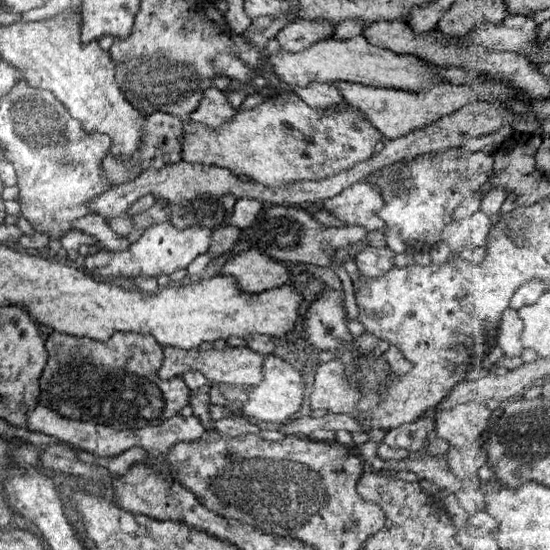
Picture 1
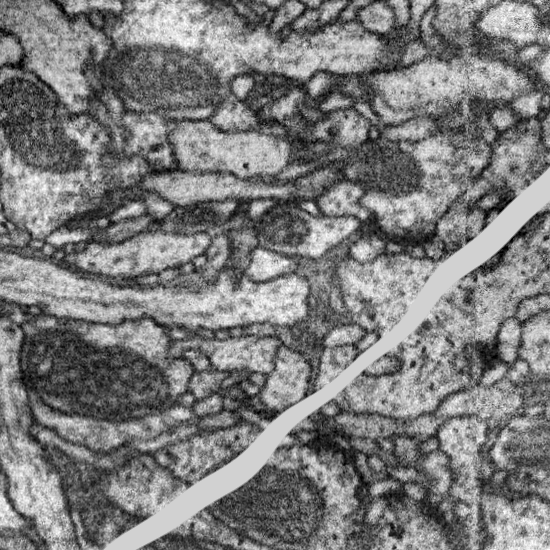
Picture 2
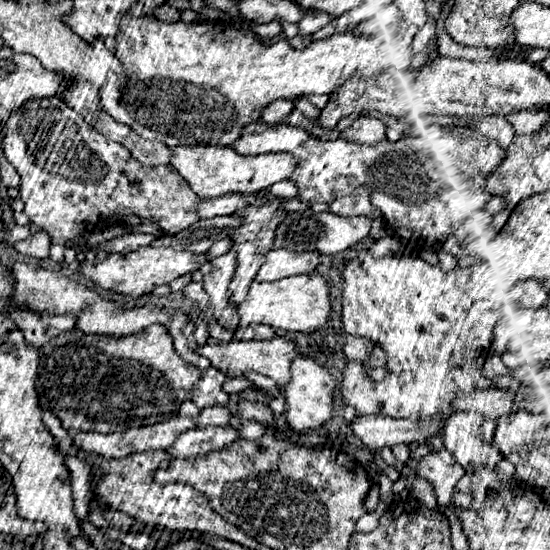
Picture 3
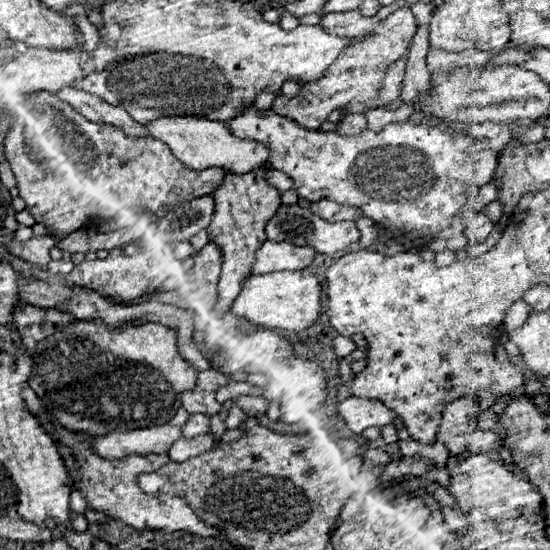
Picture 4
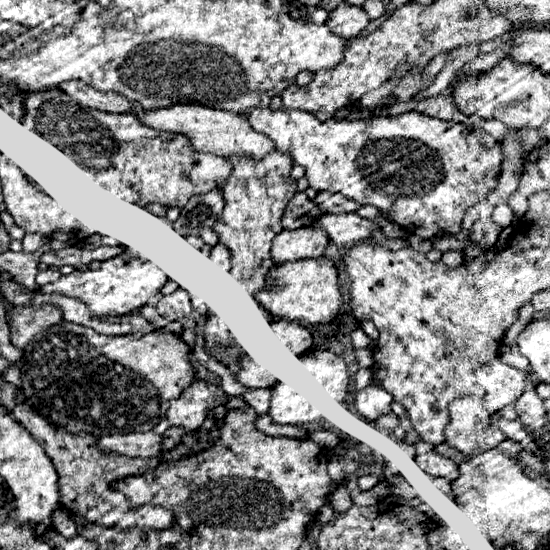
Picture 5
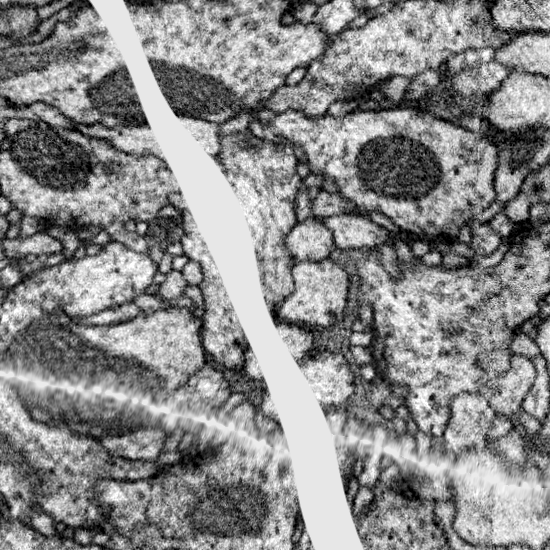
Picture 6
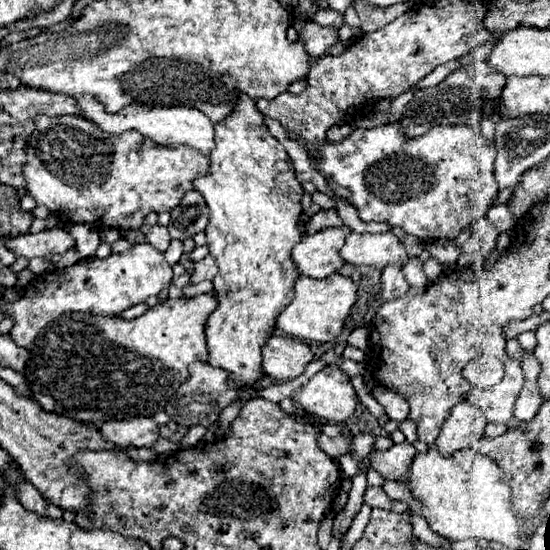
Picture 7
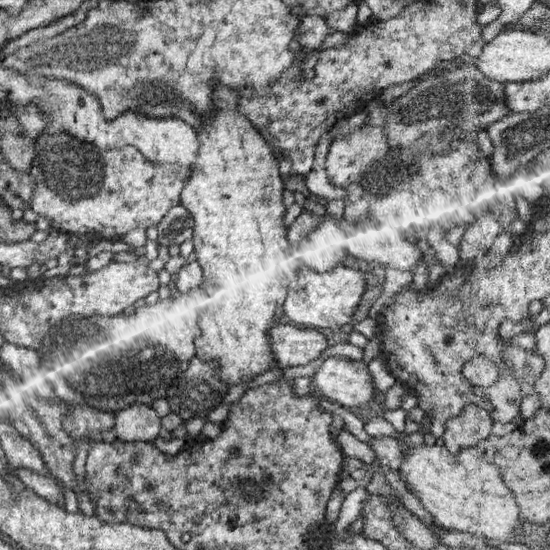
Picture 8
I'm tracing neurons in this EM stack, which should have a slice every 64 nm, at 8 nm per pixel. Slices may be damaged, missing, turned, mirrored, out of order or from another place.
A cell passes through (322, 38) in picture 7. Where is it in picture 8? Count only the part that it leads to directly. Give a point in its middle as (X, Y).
(313, 32)

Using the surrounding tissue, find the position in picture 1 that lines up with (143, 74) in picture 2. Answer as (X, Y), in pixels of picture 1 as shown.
(143, 81)

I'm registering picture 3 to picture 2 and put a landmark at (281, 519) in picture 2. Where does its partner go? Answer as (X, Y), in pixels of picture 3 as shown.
(291, 523)

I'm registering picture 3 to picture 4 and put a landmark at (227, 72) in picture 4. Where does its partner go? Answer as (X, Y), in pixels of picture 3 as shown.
(236, 97)

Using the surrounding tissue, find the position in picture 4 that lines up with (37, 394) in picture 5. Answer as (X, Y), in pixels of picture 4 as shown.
(47, 392)

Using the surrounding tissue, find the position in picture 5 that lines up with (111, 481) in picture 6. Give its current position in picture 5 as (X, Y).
(115, 474)

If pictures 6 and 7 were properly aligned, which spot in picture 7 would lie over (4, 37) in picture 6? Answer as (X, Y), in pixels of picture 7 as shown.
(30, 26)

